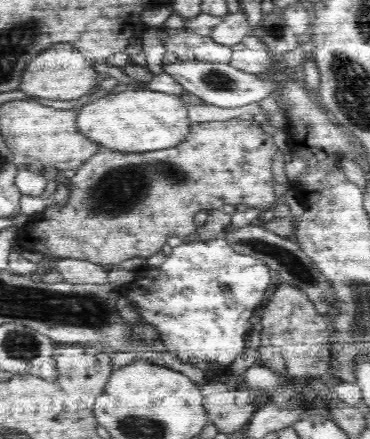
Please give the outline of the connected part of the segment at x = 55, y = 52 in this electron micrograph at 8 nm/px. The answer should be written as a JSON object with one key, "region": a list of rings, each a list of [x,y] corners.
{"region":[[[59,43],[37,54],[36,59],[29,60],[22,72],[19,89],[31,97],[72,101],[88,93],[94,93],[98,89],[97,74],[92,63],[82,52],[74,49],[72,44]]]}

